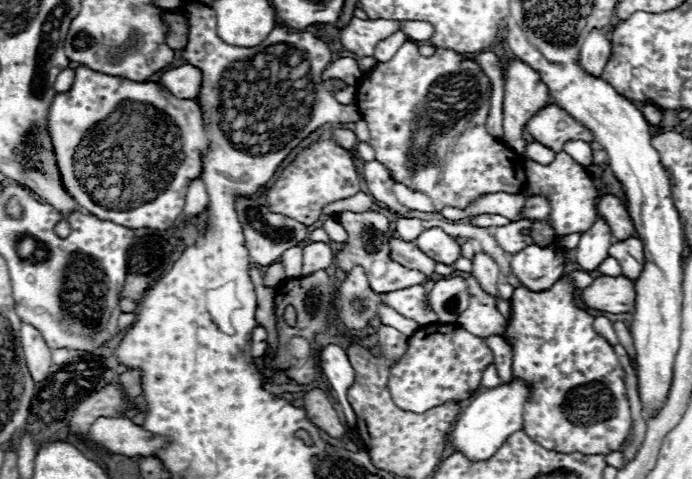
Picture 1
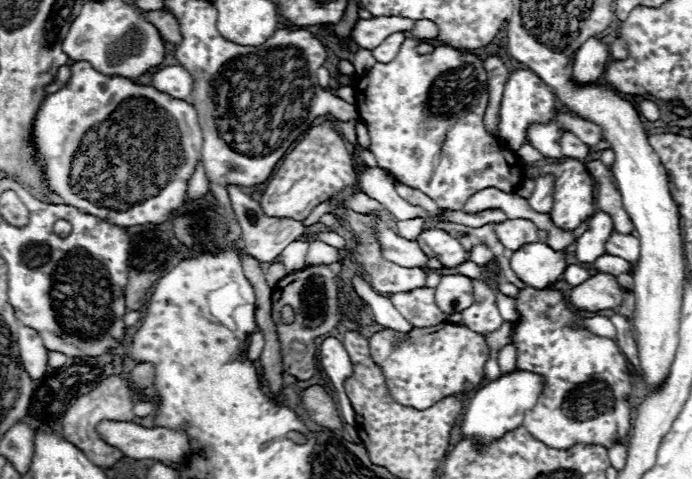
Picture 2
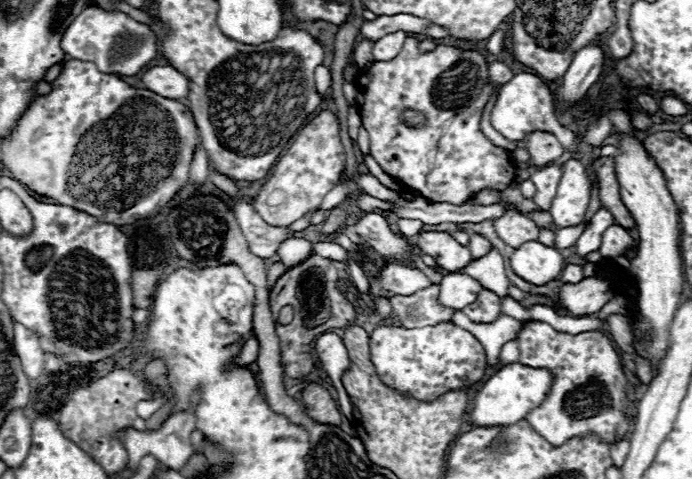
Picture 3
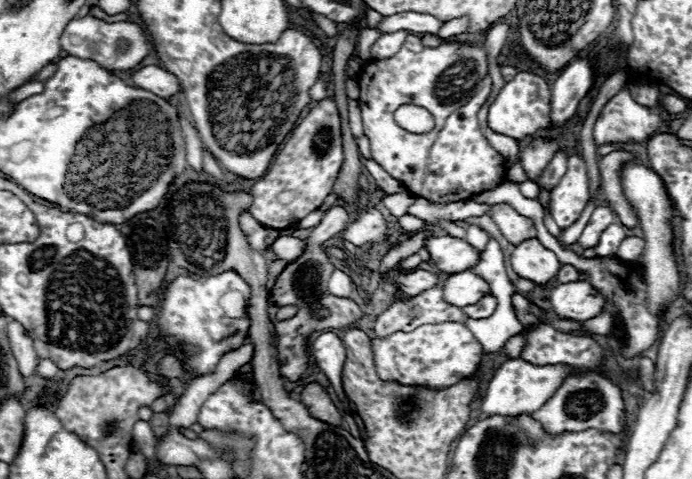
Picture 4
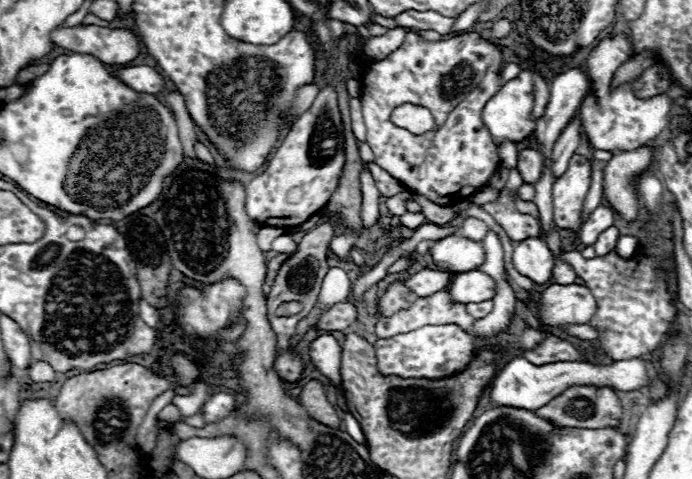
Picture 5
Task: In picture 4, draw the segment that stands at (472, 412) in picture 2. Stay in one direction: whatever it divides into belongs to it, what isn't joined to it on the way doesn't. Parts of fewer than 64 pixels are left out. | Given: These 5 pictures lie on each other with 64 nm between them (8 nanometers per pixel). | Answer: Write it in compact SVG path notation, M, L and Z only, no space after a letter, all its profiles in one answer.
M522 358L508 360L506 364L502 364L502 368L490 380L486 396L484 396L482 412L484 412L484 416L490 416L490 414L514 414L514 416L516 414L532 414L542 404L546 404L546 400L550 396L554 396L554 392L562 386L562 380L566 380L566 376L570 376L570 374L574 374L574 368L566 366L566 364L534 366Z

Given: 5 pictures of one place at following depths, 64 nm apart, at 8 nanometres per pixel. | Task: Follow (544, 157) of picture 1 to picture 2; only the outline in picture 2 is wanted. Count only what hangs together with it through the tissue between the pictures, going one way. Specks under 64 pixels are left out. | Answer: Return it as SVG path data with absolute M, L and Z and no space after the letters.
M524 144L524 146L522 146L520 150L516 150L514 154L516 154L524 164L534 164L534 162L542 162L542 160L544 160L530 144Z

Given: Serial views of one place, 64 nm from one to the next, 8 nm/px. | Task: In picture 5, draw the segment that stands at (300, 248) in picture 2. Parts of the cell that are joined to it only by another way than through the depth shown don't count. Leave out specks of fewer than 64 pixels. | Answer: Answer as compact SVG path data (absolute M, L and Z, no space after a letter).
M290 234L278 236L278 238L274 240L274 244L272 244L272 250L274 250L274 252L284 252L284 254L288 254L288 256L292 256L292 254L296 252L296 248L298 248L298 244L290 238Z

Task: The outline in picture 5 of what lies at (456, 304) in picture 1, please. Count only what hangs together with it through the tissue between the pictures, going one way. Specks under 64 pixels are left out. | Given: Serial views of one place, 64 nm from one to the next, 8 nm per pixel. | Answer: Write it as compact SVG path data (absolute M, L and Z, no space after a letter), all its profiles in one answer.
M470 270L470 272L460 272L454 276L450 282L448 292L452 294L454 300L458 302L482 302L482 300L492 300L496 294L496 282L492 276L480 272L480 270Z

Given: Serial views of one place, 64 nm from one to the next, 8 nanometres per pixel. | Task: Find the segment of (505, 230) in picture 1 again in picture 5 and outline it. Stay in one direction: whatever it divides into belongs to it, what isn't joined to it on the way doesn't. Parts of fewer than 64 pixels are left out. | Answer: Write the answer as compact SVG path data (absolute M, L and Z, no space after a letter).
M518 170L508 172L508 182L500 190L498 198L494 202L482 204L482 208L494 216L494 220L506 230L510 240L526 240L526 238L540 238L540 226L538 220L530 214L522 214L516 210L514 204L514 194L522 186L522 178Z

